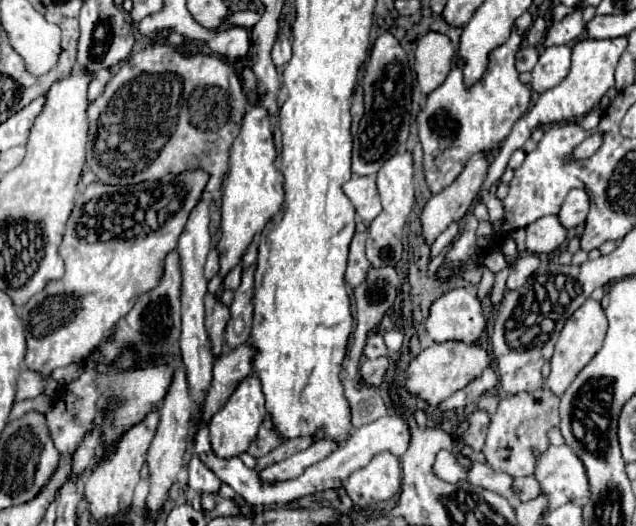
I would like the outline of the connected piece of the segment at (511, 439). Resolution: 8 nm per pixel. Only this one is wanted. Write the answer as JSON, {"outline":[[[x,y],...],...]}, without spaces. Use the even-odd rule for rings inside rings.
{"outline":[[[541,389],[535,393],[519,393],[507,395],[499,401],[495,415],[491,417],[491,425],[487,431],[485,445],[481,453],[489,467],[499,473],[507,473],[511,477],[527,477],[535,469],[535,455],[533,449],[547,449],[549,439],[547,431],[559,425],[559,397],[553,395],[549,389]]]}

